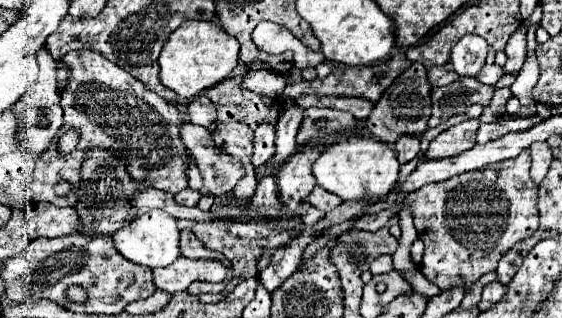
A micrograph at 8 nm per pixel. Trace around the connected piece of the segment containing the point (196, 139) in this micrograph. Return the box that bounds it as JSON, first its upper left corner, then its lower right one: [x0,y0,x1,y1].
[181,121,245,197]

